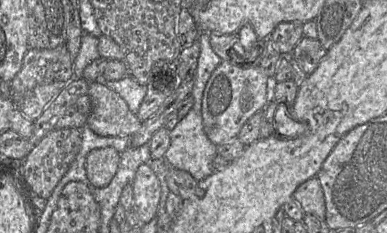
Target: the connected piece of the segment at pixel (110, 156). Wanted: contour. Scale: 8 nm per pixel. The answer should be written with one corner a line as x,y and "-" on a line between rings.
112,147
93,149
86,158
86,174
90,183
106,187
119,168
120,153

